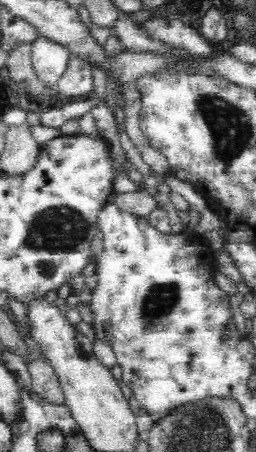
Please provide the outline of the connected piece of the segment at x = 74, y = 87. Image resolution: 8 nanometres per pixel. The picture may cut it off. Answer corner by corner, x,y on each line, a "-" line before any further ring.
72,55
65,72
55,85
66,96
83,96
93,90
93,79
89,65

